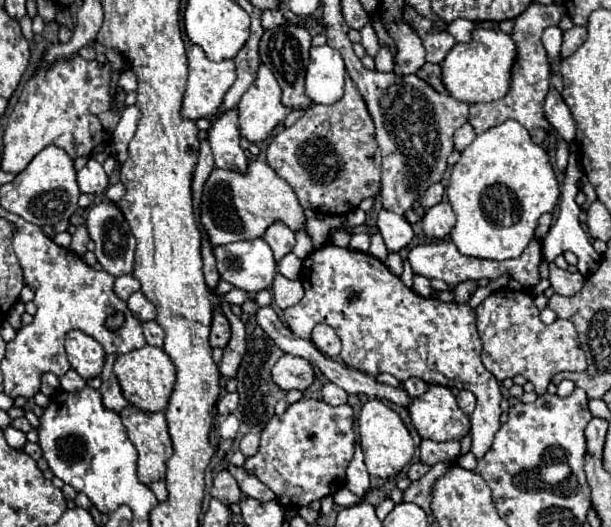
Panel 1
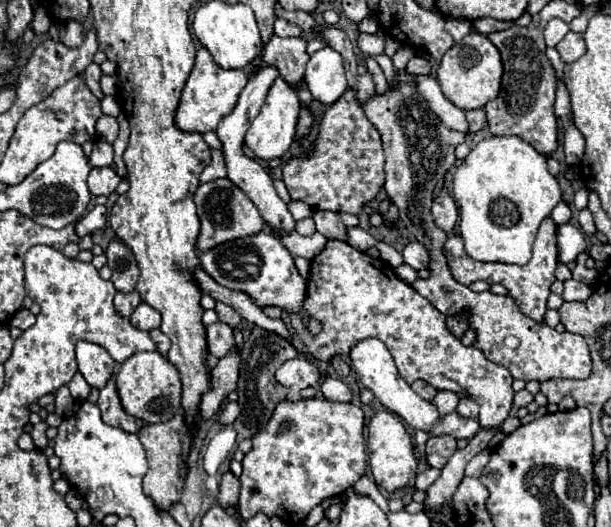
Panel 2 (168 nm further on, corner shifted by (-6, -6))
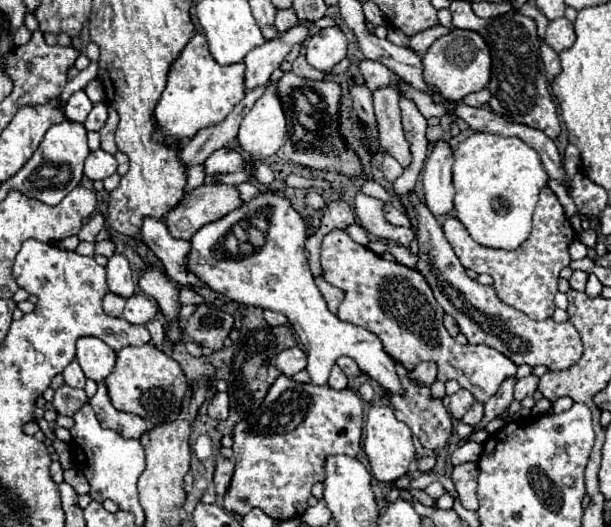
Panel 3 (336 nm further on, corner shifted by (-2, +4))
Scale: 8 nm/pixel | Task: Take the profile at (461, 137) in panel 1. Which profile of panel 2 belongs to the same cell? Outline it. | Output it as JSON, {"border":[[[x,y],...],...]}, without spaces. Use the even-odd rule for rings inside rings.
{"border":[[[481,108],[479,110],[469,110],[465,116],[467,116],[467,122],[469,122],[469,132],[467,134],[477,134],[479,130],[483,130],[485,112]]]}

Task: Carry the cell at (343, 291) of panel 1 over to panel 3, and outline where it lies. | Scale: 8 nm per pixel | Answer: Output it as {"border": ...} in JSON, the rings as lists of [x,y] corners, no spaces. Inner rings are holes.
{"border":[[[333,230],[323,238],[321,266],[323,266],[323,278],[329,284],[333,284],[345,292],[345,300],[341,302],[337,316],[343,322],[351,322],[351,324],[361,326],[361,328],[373,332],[375,336],[379,336],[383,350],[389,356],[393,356],[395,360],[399,360],[403,366],[409,366],[409,370],[413,370],[419,362],[433,360],[433,362],[437,362],[437,380],[447,382],[447,380],[455,378],[465,390],[469,390],[475,396],[477,402],[487,402],[499,390],[499,386],[505,378],[515,376],[517,366],[507,356],[497,352],[495,348],[471,346],[471,344],[461,346],[449,336],[449,332],[443,326],[443,308],[433,298],[433,292],[431,292],[425,276],[421,272],[417,272],[415,268],[407,268],[399,262],[389,262],[389,260],[377,256],[369,248],[353,242],[343,230]]]}

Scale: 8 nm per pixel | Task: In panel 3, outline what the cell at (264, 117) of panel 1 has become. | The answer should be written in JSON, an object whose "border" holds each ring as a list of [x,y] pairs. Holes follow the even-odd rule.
{"border":[[[279,68],[271,74],[271,86],[241,120],[237,140],[241,148],[253,158],[269,158],[283,146],[287,122],[275,92],[275,82],[281,78],[281,74],[283,72]]]}

